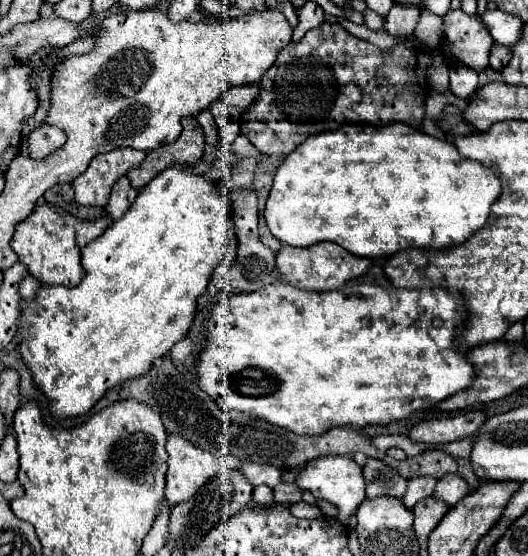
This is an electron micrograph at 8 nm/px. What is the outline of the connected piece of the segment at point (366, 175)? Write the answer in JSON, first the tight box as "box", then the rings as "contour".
{"box":[267,123,501,259],"contour":[[[389,123],[389,125],[381,125],[381,127],[373,127],[373,125],[343,125],[341,129],[333,131],[333,133],[319,133],[317,137],[309,137],[305,143],[301,143],[293,153],[289,153],[283,163],[279,165],[277,173],[275,173],[275,181],[267,199],[267,227],[269,231],[287,245],[293,247],[309,247],[321,241],[331,241],[341,245],[343,249],[347,249],[349,253],[357,255],[357,257],[367,257],[367,259],[375,259],[375,257],[389,257],[401,249],[447,249],[453,245],[461,245],[465,243],[473,233],[477,233],[481,229],[481,225],[485,225],[491,205],[497,201],[501,193],[501,181],[497,181],[497,177],[493,177],[493,173],[489,173],[489,169],[485,169],[483,165],[477,165],[465,157],[459,155],[457,147],[435,139],[427,133],[421,133],[405,123]]]}

